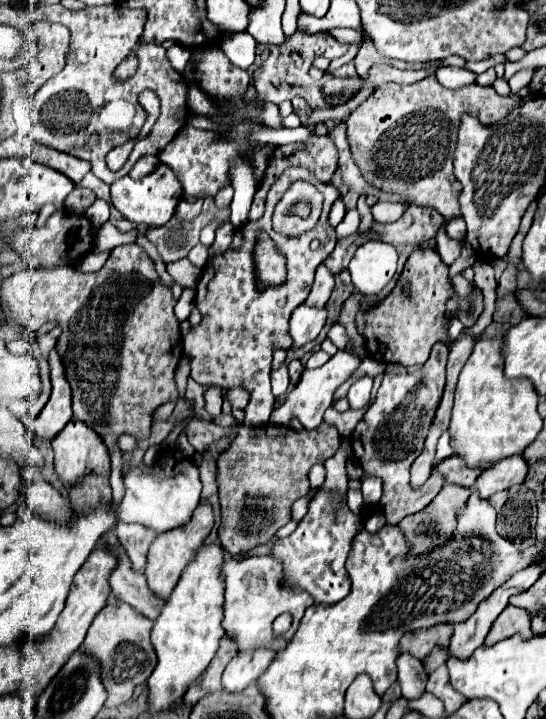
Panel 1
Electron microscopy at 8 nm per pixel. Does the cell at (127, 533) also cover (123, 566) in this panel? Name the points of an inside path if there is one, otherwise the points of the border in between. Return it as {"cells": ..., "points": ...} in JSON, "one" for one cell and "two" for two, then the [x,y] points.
{"cells":"two","points":[[115,529],[116,534],[118,535],[118,540],[120,540],[123,549],[126,551],[126,554],[130,559],[131,567],[136,572],[143,572]]}

